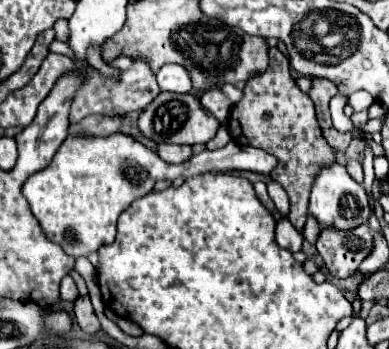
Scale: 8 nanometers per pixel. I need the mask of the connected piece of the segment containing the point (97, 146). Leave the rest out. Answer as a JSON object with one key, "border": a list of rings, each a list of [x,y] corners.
{"border":[[[110,134],[104,138],[66,138],[66,142],[58,148],[54,160],[50,166],[34,178],[28,178],[22,192],[32,208],[32,214],[40,220],[40,226],[44,228],[44,234],[62,246],[62,250],[68,256],[86,256],[90,252],[96,252],[104,244],[112,244],[116,238],[116,220],[128,208],[128,204],[144,194],[148,194],[158,180],[174,180],[178,176],[190,178],[206,172],[234,172],[234,170],[252,170],[270,176],[270,170],[276,166],[276,158],[270,158],[268,152],[260,148],[250,148],[250,146],[240,146],[236,142],[228,142],[224,148],[218,148],[214,152],[204,150],[198,156],[192,156],[192,160],[184,164],[166,164],[164,160],[156,158],[156,152],[146,148],[144,144],[136,142],[128,134]]]}

